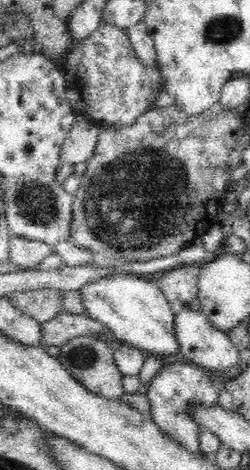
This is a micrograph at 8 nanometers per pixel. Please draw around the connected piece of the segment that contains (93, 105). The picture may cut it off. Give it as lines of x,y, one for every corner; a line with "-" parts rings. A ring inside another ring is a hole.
100,22
100,26
80,44
71,44
64,48
65,54
53,60
53,64
59,68
66,87
66,99
75,116
84,115
95,124
112,126
113,128
128,128
147,110
153,109
152,100
158,96
160,90
165,90
164,77
157,65
146,65
140,61
136,51
132,48
132,41
126,33
126,29
120,29
114,24

